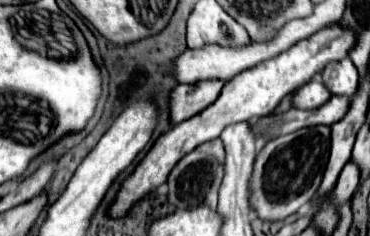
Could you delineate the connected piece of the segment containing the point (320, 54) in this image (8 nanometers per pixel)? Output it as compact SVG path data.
M338 22L332 28L324 28L320 32L316 32L314 36L310 36L308 40L302 40L298 44L294 44L290 50L282 52L280 56L258 64L256 68L250 68L246 72L240 72L238 76L234 76L232 80L226 82L222 94L218 96L218 100L214 104L210 104L206 110L202 110L198 116L192 116L190 120L184 120L180 124L176 124L170 132L162 134L154 146L150 148L150 152L144 156L144 160L136 166L136 170L124 180L122 190L116 196L116 202L110 206L110 214L114 218L122 216L132 204L136 204L138 200L142 200L146 194L150 194L152 190L156 190L160 184L166 182L170 170L174 168L174 164L188 154L190 150L194 150L198 144L214 140L220 136L222 128L226 128L228 124L234 122L242 122L242 120L256 120L262 118L266 114L270 114L280 100L290 94L292 90L296 90L298 86L310 82L314 78L314 74L318 70L322 70L326 66L326 62L330 60L342 60L348 50L354 44L354 36L350 32L346 32Z

